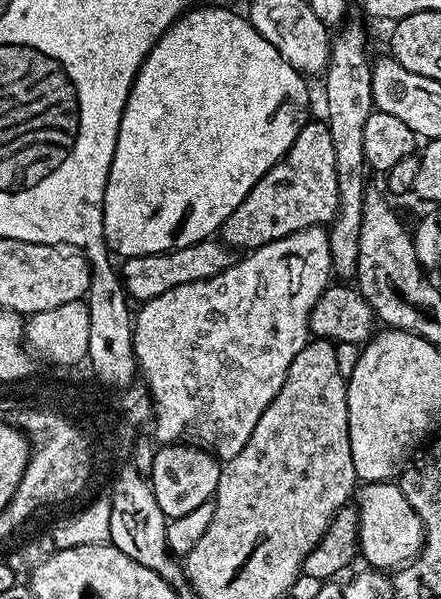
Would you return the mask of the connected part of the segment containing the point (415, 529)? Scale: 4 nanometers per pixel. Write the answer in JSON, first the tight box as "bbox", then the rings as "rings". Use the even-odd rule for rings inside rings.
{"bbox":[355,481,425,571],"rings":[[[370,481],[355,493],[355,508],[359,515],[360,556],[377,571],[396,571],[418,556],[425,544],[425,529],[414,508],[407,502],[400,484],[390,481]]]}

